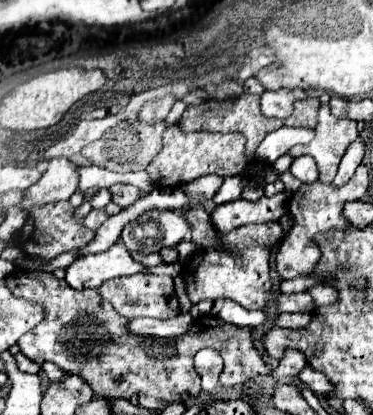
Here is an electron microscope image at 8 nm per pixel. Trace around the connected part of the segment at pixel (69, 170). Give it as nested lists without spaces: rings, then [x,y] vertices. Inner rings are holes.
[[[56,158],[48,162],[48,170],[42,174],[42,178],[26,190],[26,200],[22,202],[22,206],[30,210],[34,204],[68,200],[76,192],[76,188],[76,164],[72,164],[66,158]]]

